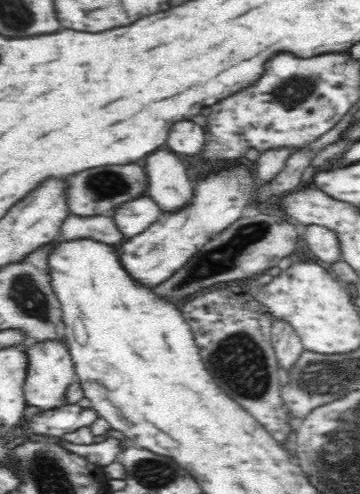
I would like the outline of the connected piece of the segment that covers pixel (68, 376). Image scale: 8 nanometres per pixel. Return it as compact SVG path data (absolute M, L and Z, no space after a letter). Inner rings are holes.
M65 341L29 343L26 352L29 362L23 394L27 406L32 406L39 412L46 412L68 405L66 400L68 387L78 380Z

